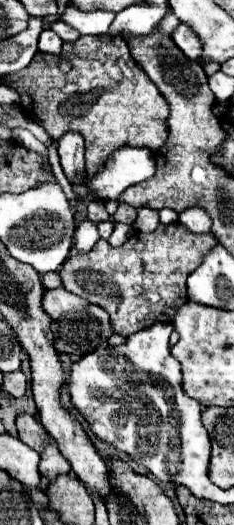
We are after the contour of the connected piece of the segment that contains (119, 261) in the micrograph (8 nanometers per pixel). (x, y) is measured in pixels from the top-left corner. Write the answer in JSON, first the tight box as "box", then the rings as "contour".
{"box":[62,224,216,338],"contour":[[[160,224],[154,232],[150,234],[132,234],[126,244],[120,248],[112,248],[106,240],[100,240],[98,246],[90,254],[78,254],[76,250],[70,254],[70,258],[62,264],[62,286],[70,290],[76,296],[82,296],[90,304],[98,304],[110,314],[110,322],[116,330],[116,334],[128,338],[130,334],[144,330],[156,322],[172,322],[178,310],[188,302],[186,294],[186,278],[202,264],[204,256],[216,246],[216,238],[210,232],[204,234],[194,234],[186,230],[182,224],[170,224],[164,226]]]}

